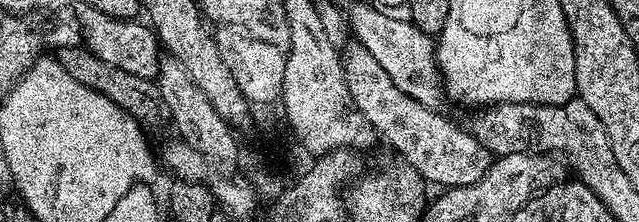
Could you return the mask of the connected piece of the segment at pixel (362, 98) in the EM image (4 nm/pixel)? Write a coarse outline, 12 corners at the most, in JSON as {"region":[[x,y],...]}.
{"region":[[369,48],[342,51],[353,104],[439,188],[477,184],[492,154],[405,96]]}

